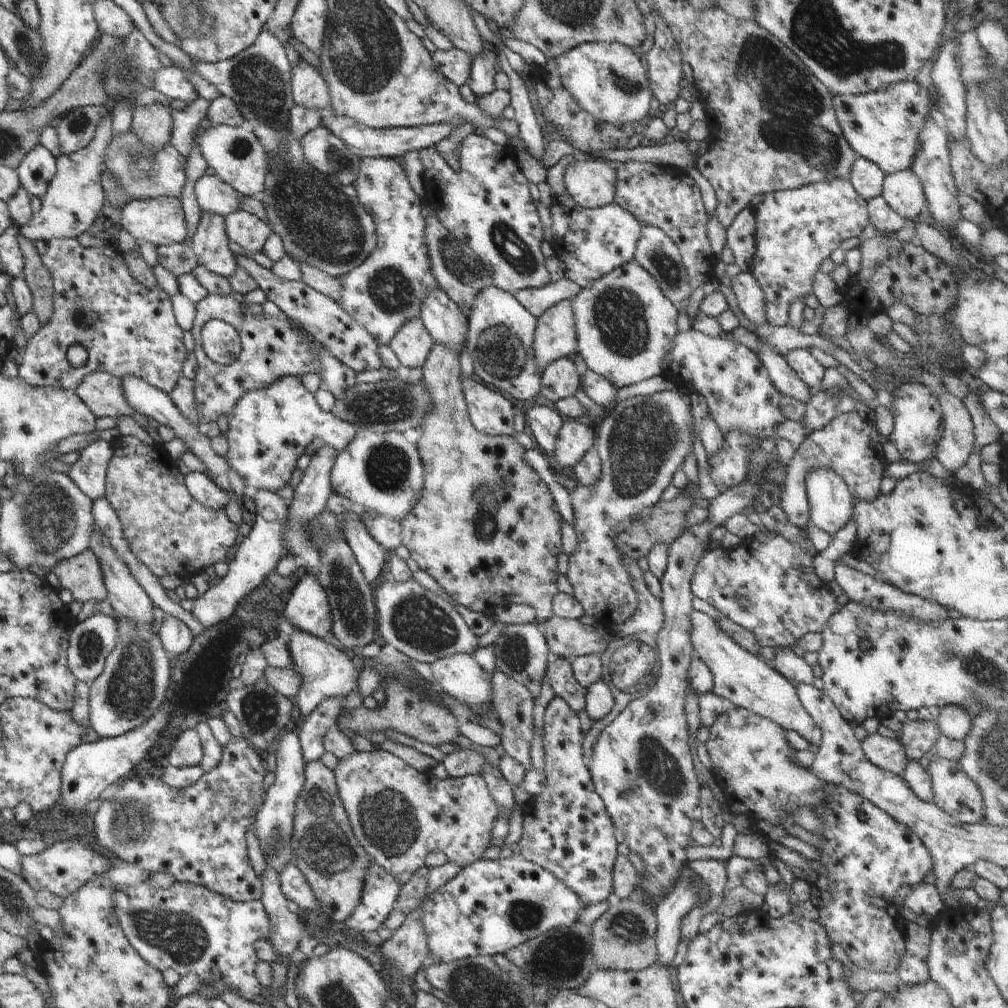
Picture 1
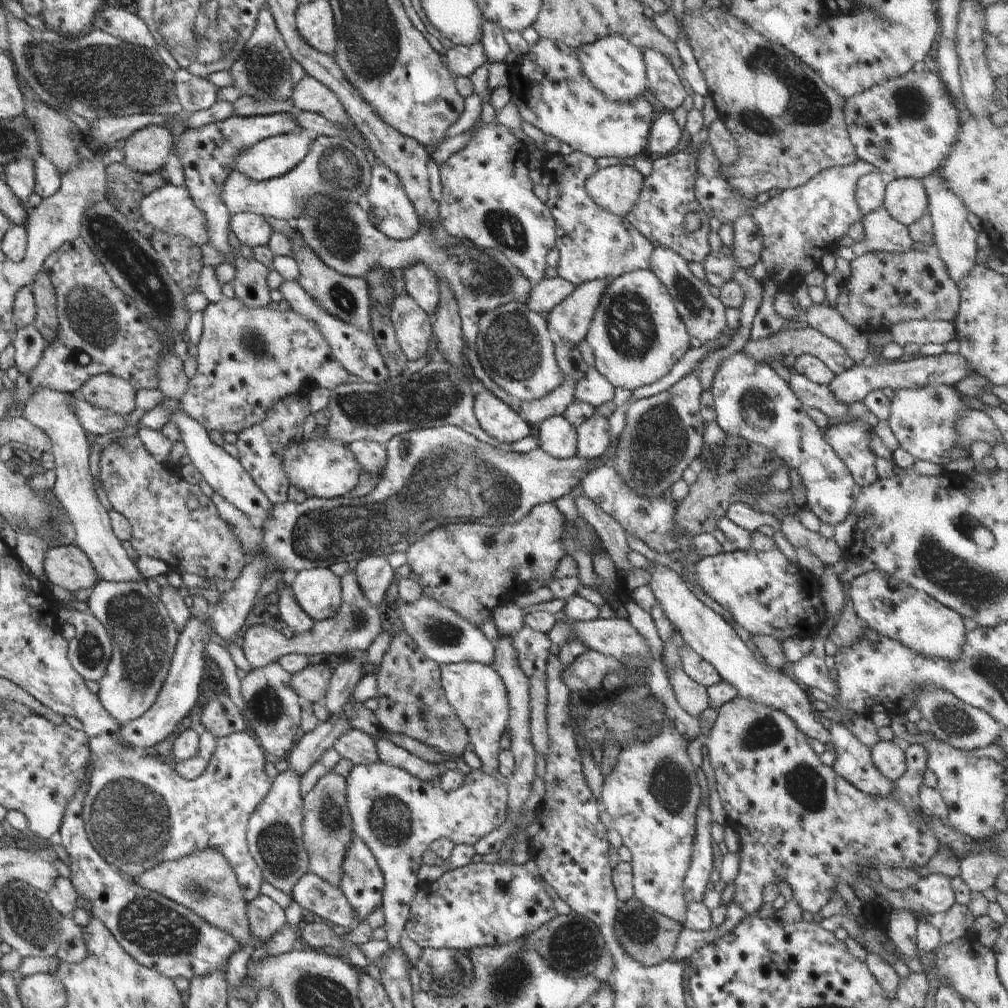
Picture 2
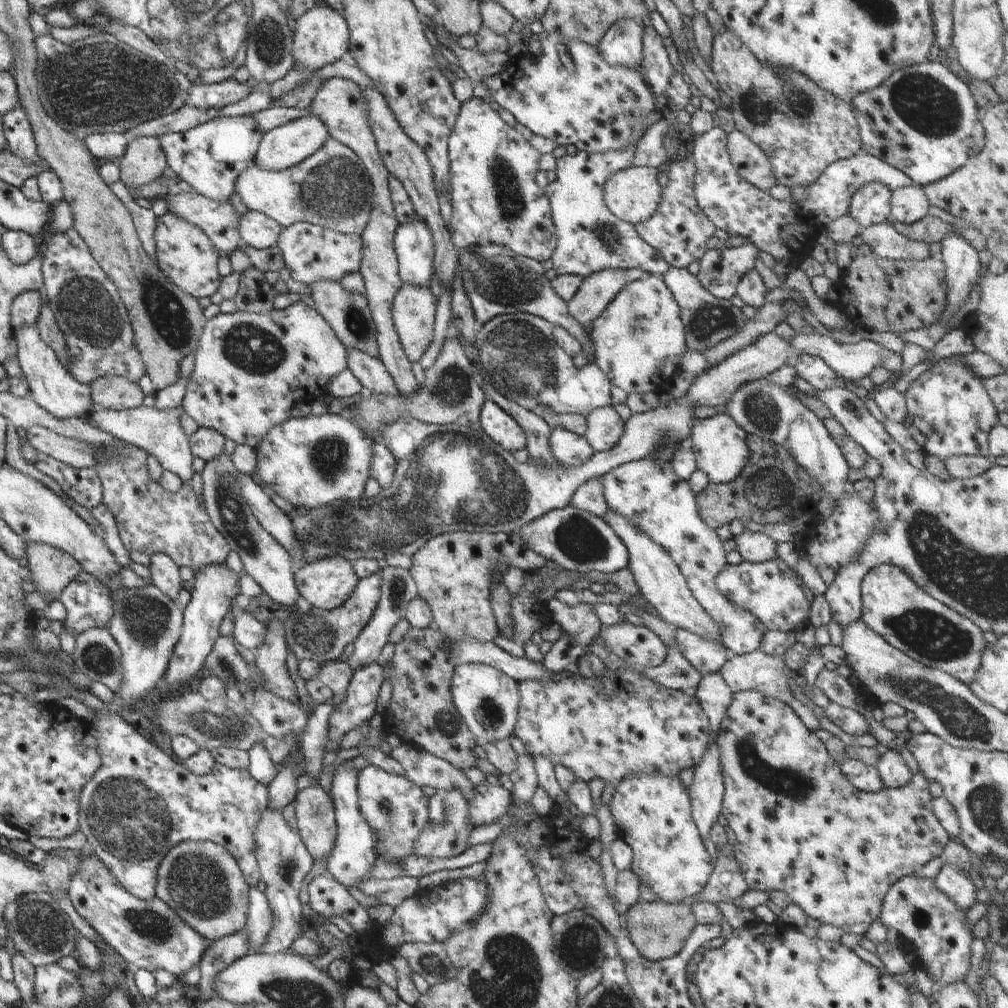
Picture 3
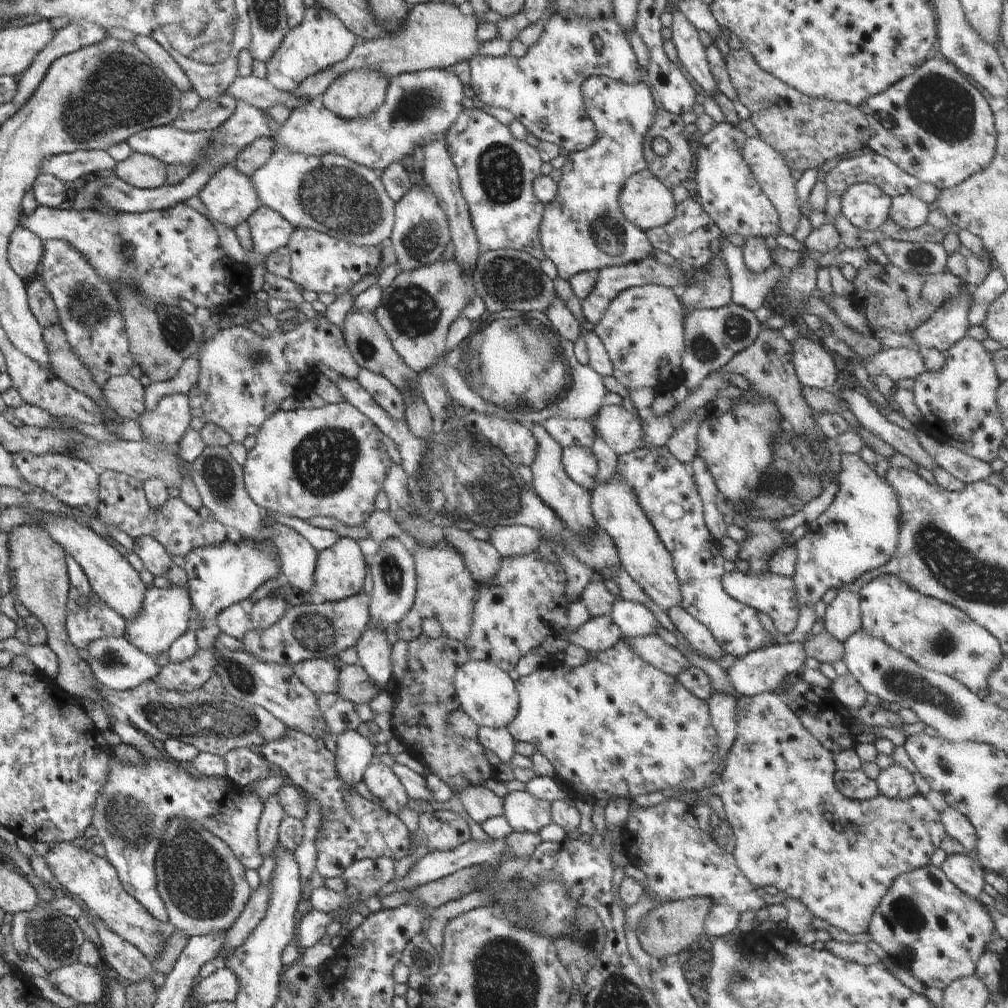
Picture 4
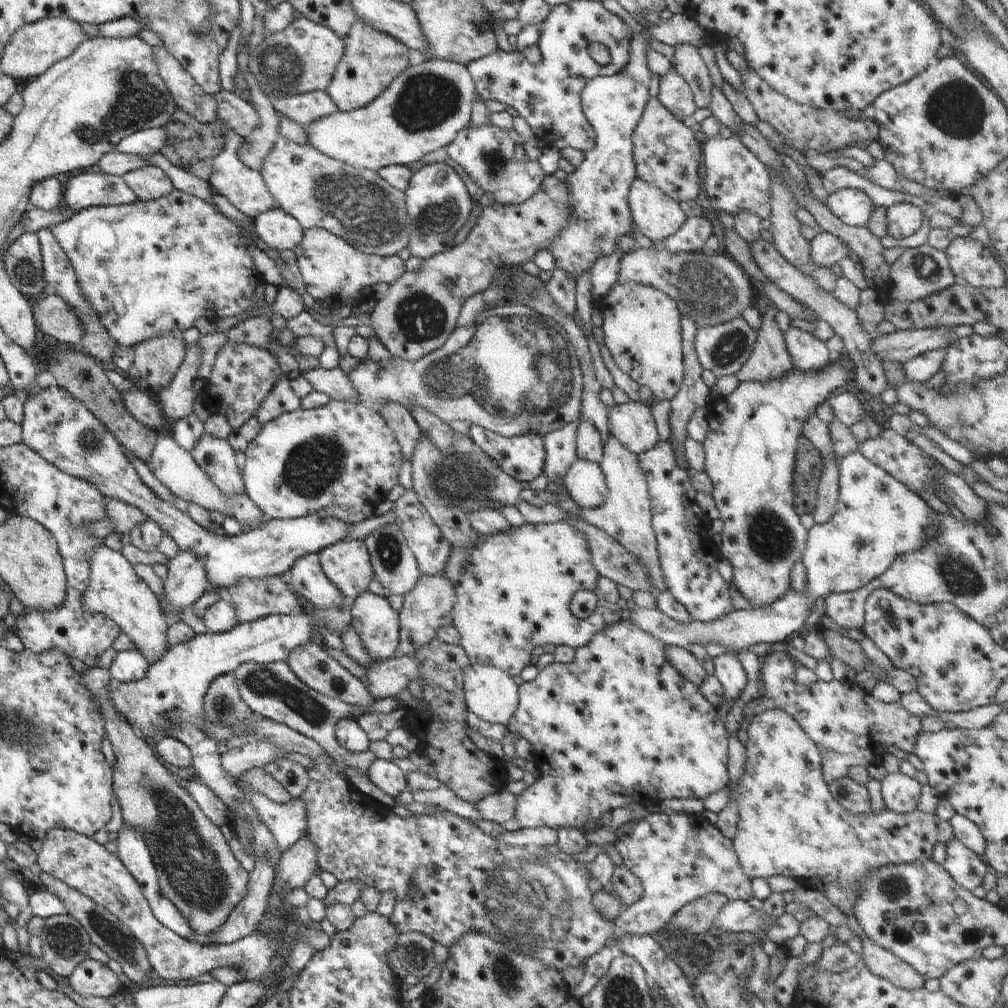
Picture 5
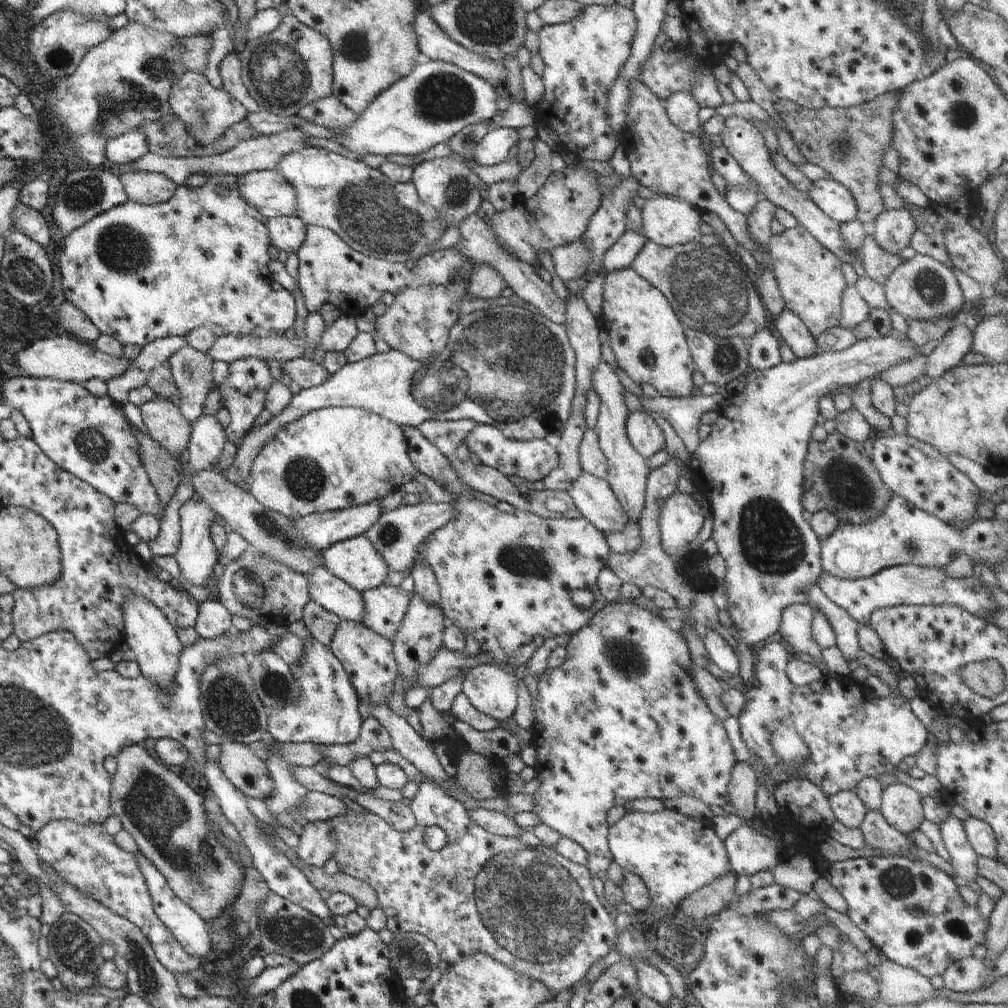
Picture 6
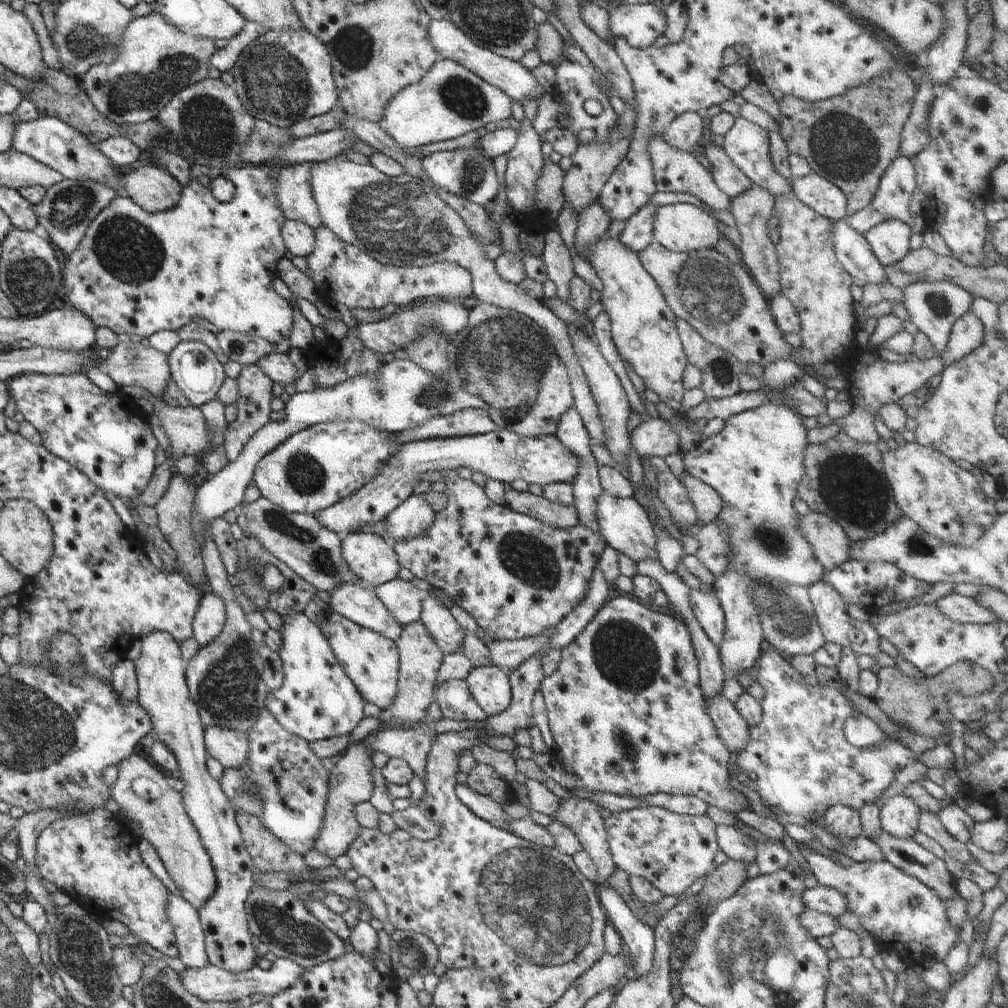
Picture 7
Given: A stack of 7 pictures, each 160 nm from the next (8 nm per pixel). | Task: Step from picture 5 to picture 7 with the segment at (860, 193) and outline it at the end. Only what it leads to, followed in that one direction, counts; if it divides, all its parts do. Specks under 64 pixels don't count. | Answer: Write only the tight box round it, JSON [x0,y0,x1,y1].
[791,173,848,221]

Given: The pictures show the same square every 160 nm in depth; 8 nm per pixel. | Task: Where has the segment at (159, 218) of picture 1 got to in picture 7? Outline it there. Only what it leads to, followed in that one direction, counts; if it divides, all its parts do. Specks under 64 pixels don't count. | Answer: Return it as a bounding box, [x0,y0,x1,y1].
[274,161,322,229]

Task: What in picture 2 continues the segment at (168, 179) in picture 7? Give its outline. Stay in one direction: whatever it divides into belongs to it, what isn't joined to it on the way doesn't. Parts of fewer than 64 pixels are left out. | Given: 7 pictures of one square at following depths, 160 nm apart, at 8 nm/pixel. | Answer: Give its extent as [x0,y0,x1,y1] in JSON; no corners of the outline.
[121,125,173,175]

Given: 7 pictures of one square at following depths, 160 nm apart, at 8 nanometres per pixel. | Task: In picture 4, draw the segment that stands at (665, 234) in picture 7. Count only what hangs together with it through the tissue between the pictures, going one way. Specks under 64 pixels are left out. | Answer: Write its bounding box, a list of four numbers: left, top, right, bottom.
[618,169,676,231]

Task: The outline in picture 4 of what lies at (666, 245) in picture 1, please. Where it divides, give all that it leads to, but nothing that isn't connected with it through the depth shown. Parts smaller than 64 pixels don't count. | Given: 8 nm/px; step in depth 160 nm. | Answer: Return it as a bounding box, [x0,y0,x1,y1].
[681,302,760,392]

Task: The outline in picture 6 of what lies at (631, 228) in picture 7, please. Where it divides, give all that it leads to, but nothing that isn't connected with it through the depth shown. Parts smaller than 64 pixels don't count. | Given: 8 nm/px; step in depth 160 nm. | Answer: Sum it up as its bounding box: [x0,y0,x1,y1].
[603,230,646,272]

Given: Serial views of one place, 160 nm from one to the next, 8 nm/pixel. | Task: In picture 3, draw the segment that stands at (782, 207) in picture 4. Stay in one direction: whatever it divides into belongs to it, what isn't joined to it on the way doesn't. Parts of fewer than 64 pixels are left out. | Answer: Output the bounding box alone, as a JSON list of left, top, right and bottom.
[726,131,777,193]

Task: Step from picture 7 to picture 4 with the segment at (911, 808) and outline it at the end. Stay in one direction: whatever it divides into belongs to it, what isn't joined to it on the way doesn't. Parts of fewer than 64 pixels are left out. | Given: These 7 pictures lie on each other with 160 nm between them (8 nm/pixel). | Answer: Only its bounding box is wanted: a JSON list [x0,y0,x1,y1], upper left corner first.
[875,763,917,800]

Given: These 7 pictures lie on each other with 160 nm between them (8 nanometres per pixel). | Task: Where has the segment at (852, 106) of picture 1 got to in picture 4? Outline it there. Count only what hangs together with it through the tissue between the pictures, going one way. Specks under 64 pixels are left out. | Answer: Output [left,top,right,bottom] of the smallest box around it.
[857,58,994,190]

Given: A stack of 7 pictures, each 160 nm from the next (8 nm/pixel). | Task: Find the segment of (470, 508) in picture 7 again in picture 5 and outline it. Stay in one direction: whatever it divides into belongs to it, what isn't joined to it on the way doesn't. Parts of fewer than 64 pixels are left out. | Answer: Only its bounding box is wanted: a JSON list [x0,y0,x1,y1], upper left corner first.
[378,402,626,677]

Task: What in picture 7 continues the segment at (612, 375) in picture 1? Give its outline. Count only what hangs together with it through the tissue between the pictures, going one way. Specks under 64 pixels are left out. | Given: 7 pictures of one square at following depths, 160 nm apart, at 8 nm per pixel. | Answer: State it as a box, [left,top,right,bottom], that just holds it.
[590,233,688,412]

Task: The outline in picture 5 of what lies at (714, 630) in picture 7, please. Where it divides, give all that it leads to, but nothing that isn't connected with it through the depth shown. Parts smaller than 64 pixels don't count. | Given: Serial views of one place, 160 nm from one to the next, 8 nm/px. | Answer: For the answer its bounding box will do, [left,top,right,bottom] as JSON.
[712,652,748,704]

